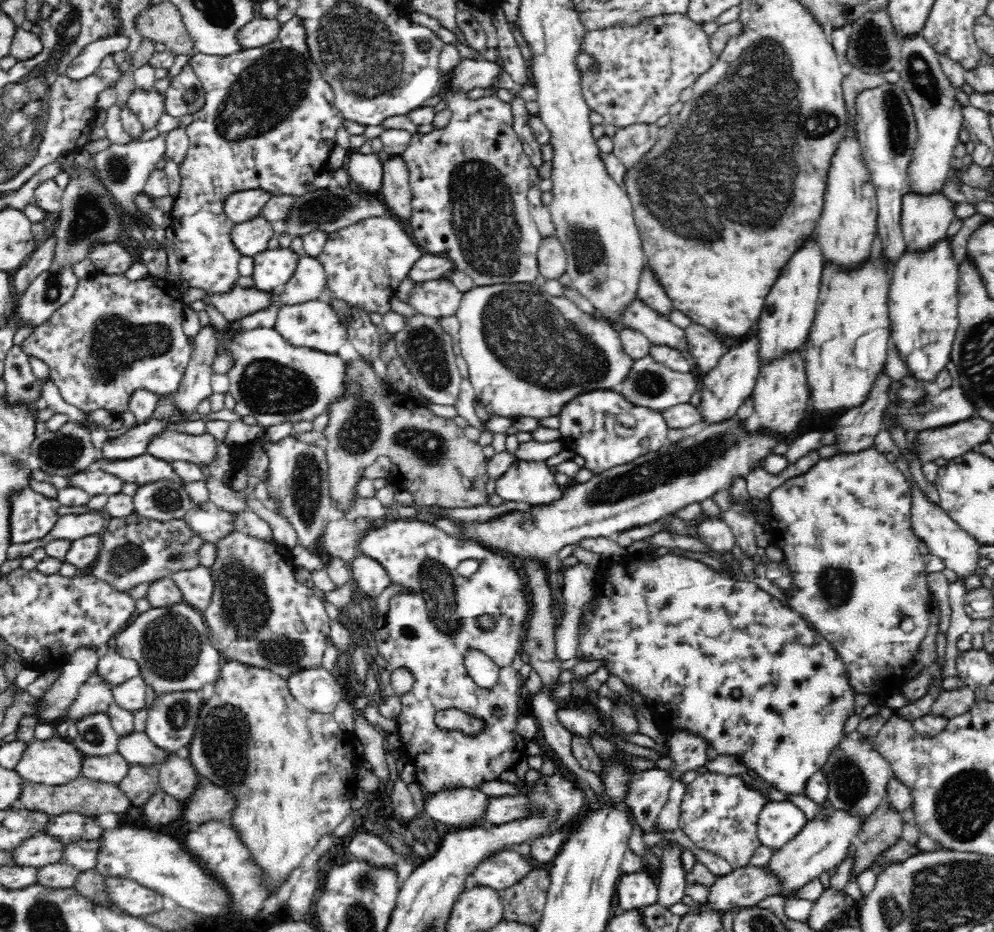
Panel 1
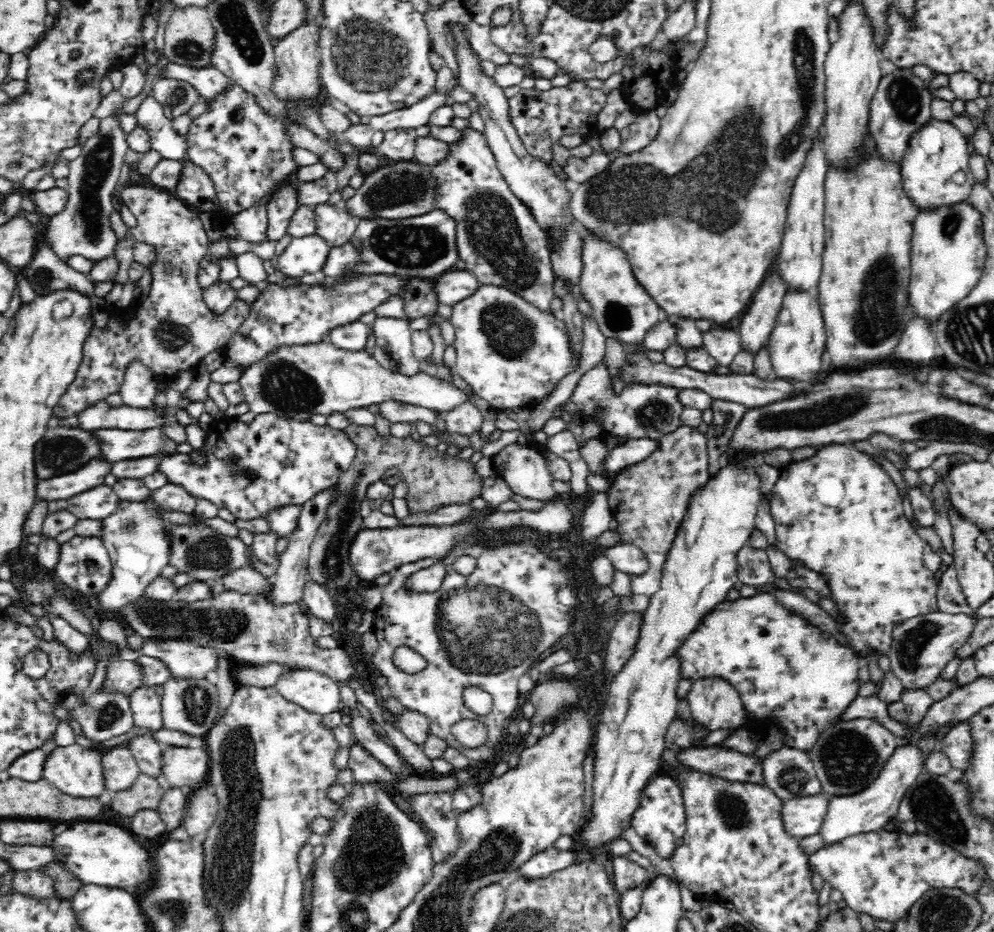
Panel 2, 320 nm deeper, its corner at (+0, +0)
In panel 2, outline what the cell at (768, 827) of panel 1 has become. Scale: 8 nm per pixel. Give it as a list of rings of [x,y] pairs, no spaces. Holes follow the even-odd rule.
[[[828,794],[792,797],[781,806],[781,822],[785,833],[794,838],[817,834],[824,820]]]

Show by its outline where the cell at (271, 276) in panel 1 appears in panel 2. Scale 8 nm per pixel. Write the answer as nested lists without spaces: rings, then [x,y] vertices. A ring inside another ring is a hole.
[[[316,234],[293,237],[284,252],[274,257],[275,270],[292,279],[302,279],[306,274],[317,275],[330,249],[328,243]]]

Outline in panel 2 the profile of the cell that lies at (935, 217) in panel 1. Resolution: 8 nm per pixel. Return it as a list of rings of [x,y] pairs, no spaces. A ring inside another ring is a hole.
[[[931,118],[913,135],[906,156],[899,164],[901,190],[918,213],[957,206],[970,197],[975,184],[969,167],[968,141],[950,122]]]

